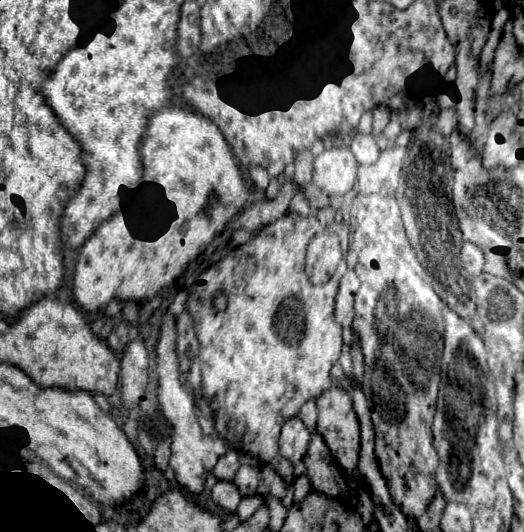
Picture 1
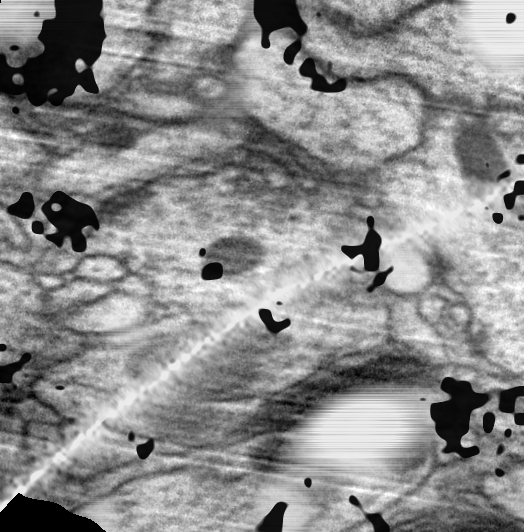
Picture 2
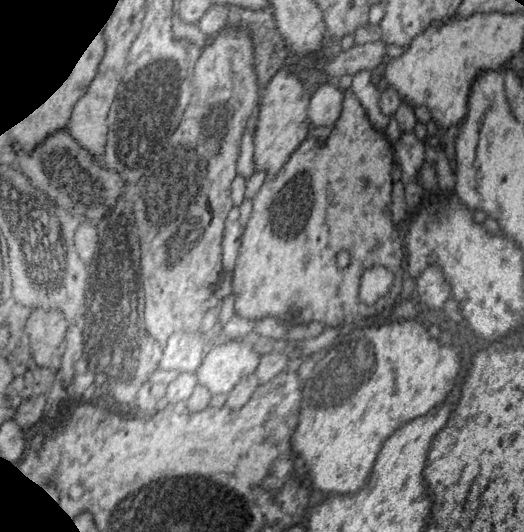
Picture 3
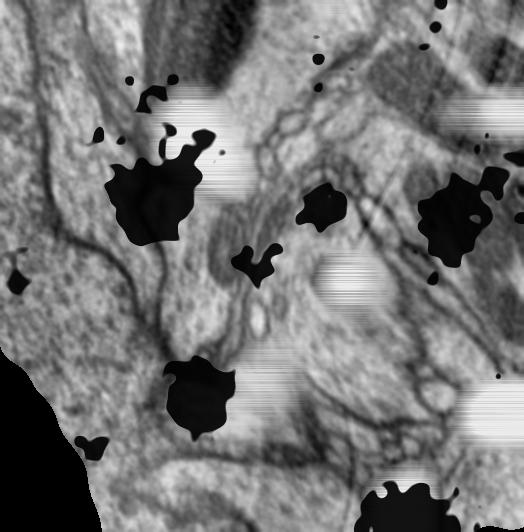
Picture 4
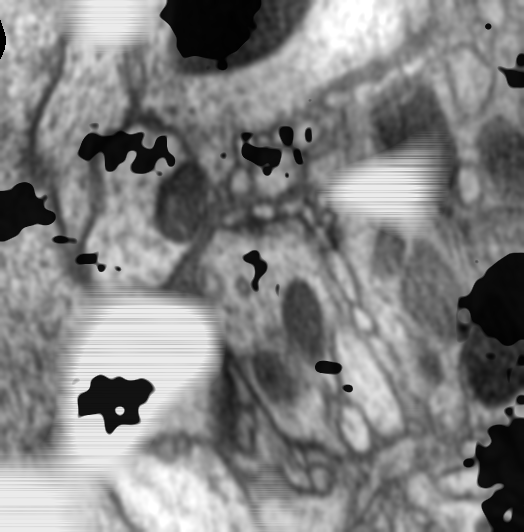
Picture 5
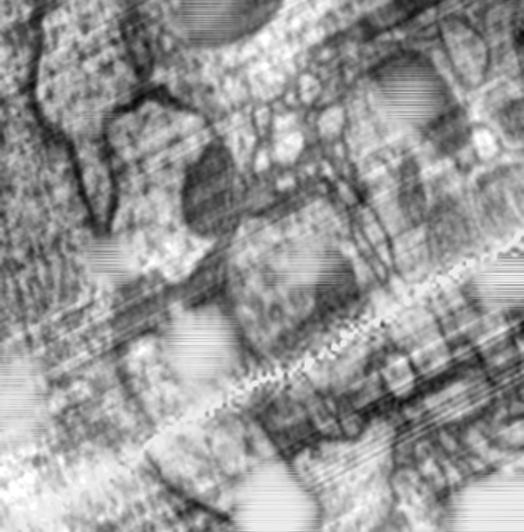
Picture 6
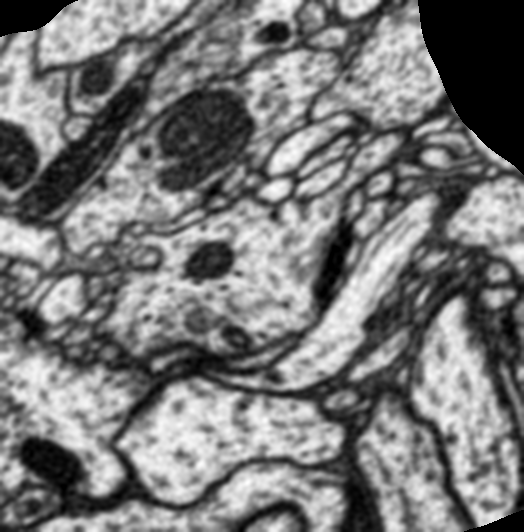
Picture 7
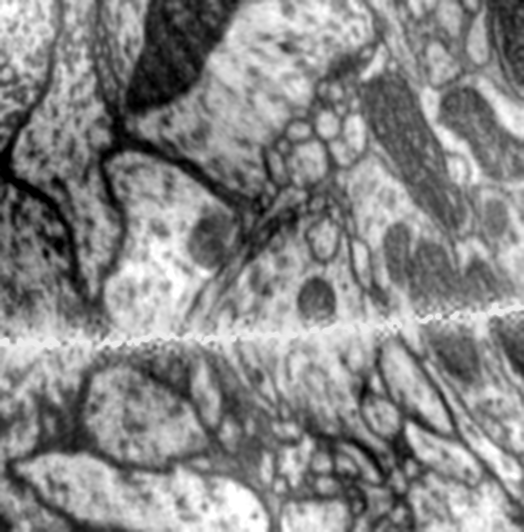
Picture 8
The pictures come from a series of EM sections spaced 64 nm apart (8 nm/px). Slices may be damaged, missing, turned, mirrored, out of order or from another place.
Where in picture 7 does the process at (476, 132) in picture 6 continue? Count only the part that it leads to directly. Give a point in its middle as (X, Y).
(77, 126)

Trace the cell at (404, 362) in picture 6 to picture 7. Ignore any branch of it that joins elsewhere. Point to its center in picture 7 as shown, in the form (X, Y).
(320, 180)

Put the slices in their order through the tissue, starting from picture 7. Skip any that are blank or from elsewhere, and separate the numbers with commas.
7, 2, 1, 8, 4, 3, 5, 6

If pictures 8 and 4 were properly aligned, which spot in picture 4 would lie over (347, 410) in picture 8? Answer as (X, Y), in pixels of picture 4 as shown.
(402, 399)

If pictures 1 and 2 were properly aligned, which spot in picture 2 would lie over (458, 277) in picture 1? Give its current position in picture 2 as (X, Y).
(303, 412)

